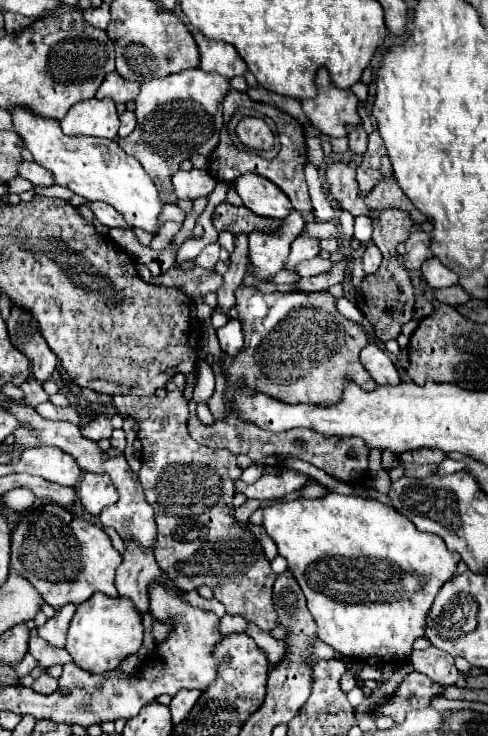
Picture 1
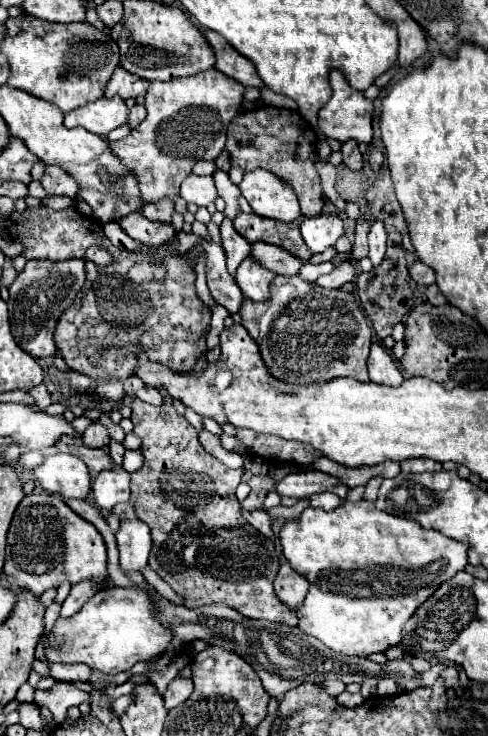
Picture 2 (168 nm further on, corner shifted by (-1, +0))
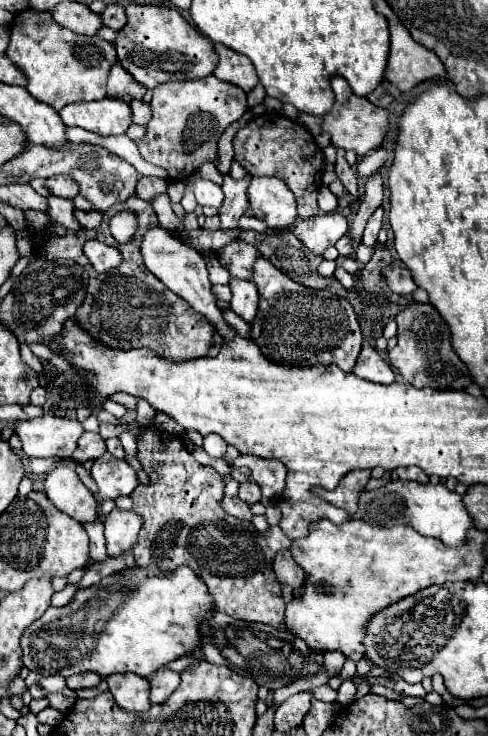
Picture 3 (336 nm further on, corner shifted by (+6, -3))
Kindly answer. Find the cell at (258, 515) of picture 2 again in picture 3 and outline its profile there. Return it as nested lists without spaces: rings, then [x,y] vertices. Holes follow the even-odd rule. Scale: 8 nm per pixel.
[[[224,496],[222,508],[224,508],[230,516],[236,516],[236,518],[240,518],[240,520],[252,520],[252,512],[250,512],[248,504],[244,504],[244,500],[240,500],[238,496]]]

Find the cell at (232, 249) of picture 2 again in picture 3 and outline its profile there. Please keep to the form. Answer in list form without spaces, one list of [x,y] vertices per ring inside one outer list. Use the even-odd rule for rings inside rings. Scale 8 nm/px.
[[[246,174],[242,180],[234,180],[232,176],[224,176],[224,204],[220,208],[220,222],[222,222],[222,230],[228,228],[236,228],[238,220],[244,216],[244,212],[248,210],[248,184],[250,184],[252,176]]]

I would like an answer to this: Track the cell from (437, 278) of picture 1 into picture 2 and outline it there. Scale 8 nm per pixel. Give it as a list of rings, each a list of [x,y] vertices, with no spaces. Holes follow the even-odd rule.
[[[415,261],[413,267],[409,269],[409,275],[417,285],[433,285],[435,283],[435,271],[429,265],[423,265],[423,261]]]

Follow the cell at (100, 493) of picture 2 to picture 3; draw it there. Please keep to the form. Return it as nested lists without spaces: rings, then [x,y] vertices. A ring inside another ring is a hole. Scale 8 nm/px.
[[[108,452],[94,462],[92,478],[100,488],[98,492],[100,500],[106,500],[106,498],[114,500],[118,496],[130,496],[134,488],[138,486],[136,470],[124,458],[116,458]]]

